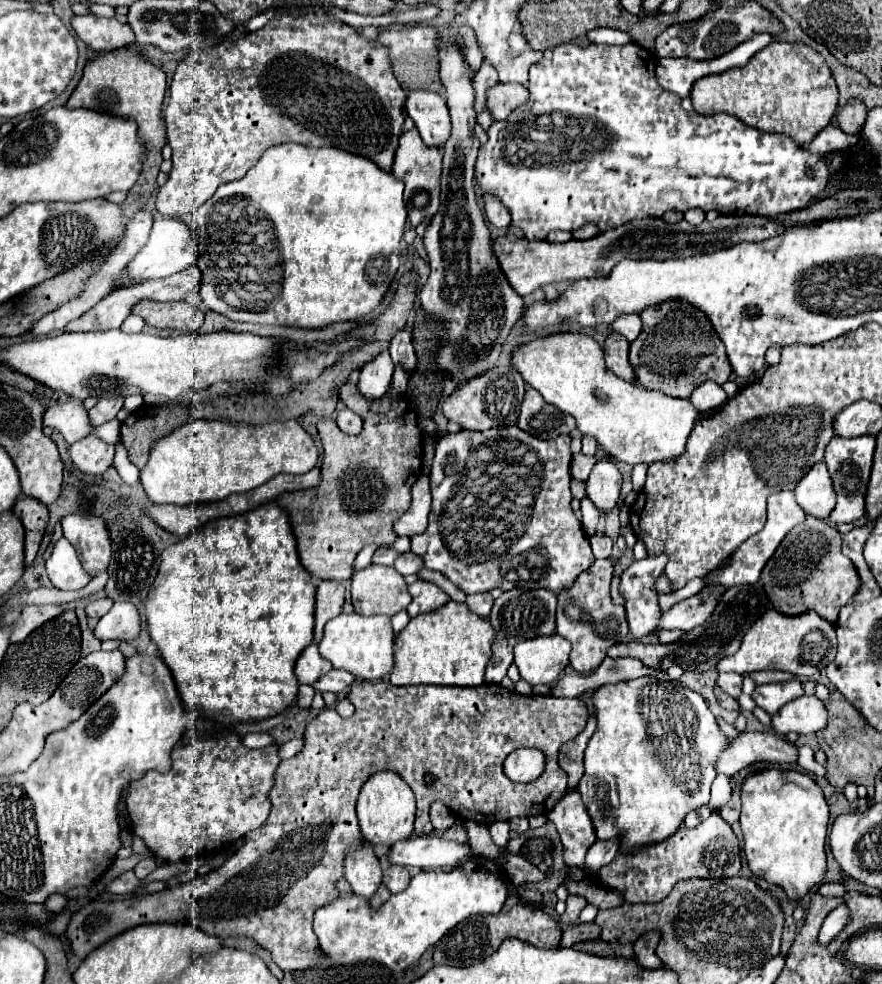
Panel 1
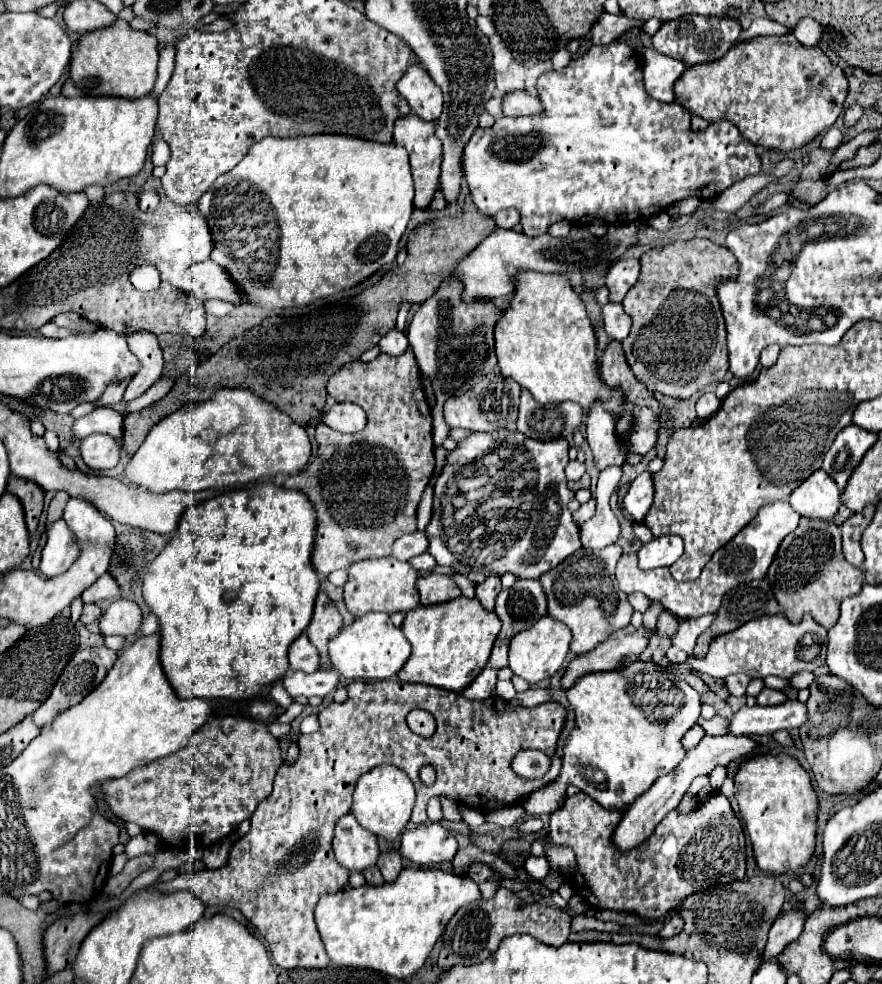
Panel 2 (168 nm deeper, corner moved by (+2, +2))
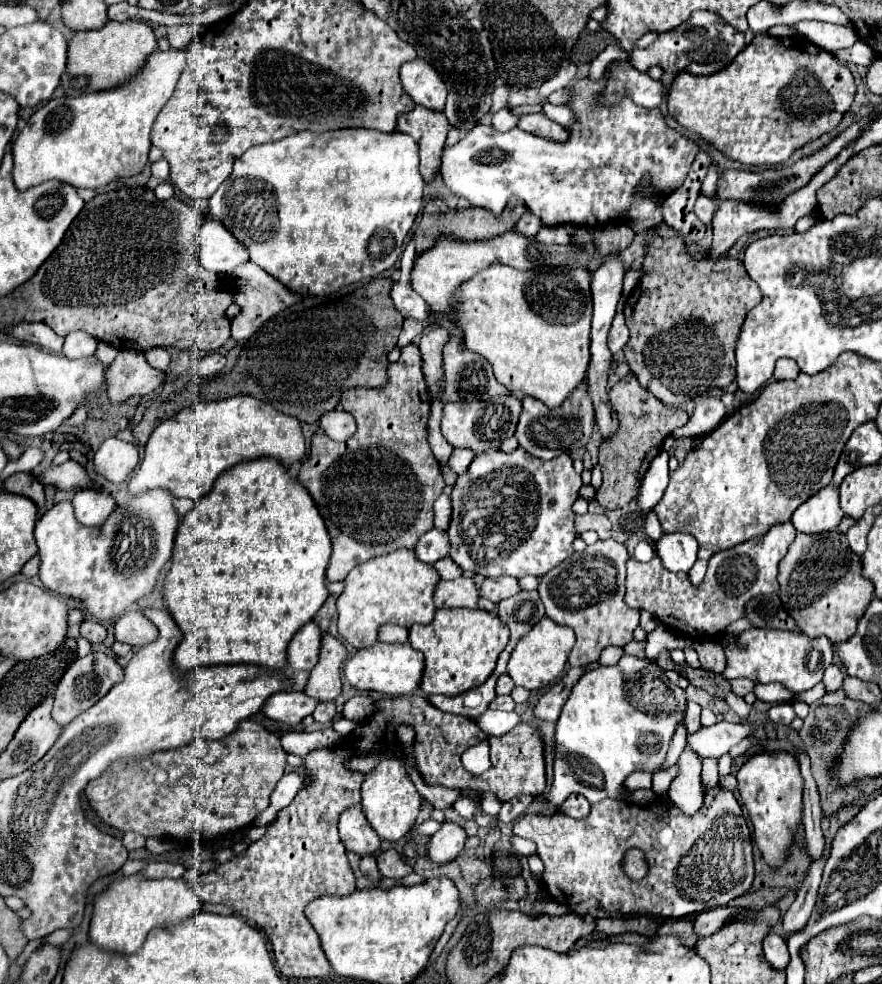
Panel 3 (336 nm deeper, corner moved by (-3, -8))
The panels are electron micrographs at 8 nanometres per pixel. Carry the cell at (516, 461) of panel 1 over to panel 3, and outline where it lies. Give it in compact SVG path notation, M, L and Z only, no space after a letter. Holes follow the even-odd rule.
M521 446L511 454L501 450L477 454L467 474L453 486L449 556L463 570L475 570L481 576L545 576L573 554L571 542L577 534L571 506L581 486L583 480L573 470L569 454L547 462L525 454Z

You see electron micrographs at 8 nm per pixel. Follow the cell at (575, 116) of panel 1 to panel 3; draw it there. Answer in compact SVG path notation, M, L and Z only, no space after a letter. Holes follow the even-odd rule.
M605 76L599 82L589 82L587 78L581 78L573 86L575 100L571 102L571 108L577 116L577 124L571 128L569 142L545 142L545 138L521 132L519 128L499 132L493 130L491 124L475 124L475 128L471 128L457 144L443 150L439 176L443 178L445 186L453 194L467 198L473 206L485 206L487 210L493 210L497 214L505 208L509 196L519 196L527 204L529 212L541 218L543 226L579 224L585 228L617 222L623 210L627 210L627 206L637 198L649 198L657 192L675 192L687 178L689 166L695 160L699 146L693 140L671 130L657 108L643 108L629 102L627 98L615 106L597 106L595 100L603 90L605 80ZM647 172L651 174L653 184L651 188L641 188L641 174Z

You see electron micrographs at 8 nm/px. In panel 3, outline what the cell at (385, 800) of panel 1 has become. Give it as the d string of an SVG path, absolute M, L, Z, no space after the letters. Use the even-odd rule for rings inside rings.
M381 760L371 772L365 774L361 786L361 804L371 828L379 834L379 838L397 842L413 828L421 806L421 796L401 760Z

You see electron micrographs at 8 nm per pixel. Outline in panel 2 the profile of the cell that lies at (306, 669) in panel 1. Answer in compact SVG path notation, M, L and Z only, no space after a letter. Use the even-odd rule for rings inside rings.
M300 634L288 652L290 660L290 670L300 670L300 672L316 672L320 670L320 652L310 644L306 634Z

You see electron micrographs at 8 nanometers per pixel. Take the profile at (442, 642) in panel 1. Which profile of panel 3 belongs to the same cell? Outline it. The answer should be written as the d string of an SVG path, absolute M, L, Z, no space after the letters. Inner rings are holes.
M451 608L437 610L431 624L415 624L409 630L409 644L425 654L425 674L421 690L425 694L457 696L481 686L495 670L501 650L507 646L509 628L493 612Z

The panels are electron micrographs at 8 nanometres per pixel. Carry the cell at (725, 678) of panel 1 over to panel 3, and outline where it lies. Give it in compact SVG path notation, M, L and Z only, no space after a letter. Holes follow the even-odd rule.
M735 678L735 680L731 680L731 688L733 688L733 692L737 694L737 696L745 696L747 692L751 692L753 690L753 682L749 680L749 678Z

